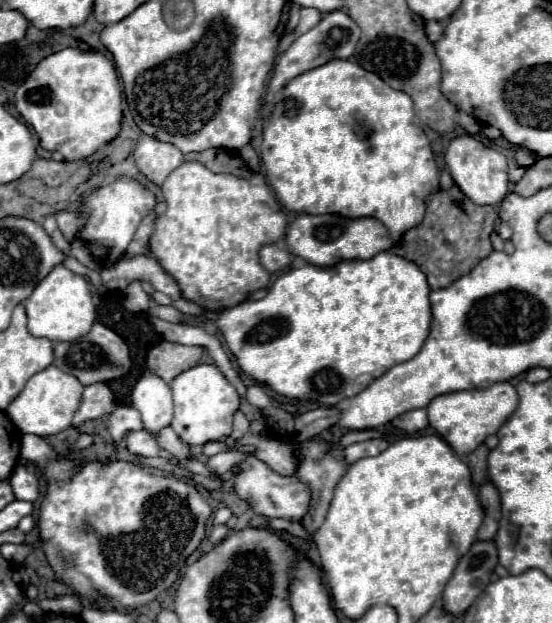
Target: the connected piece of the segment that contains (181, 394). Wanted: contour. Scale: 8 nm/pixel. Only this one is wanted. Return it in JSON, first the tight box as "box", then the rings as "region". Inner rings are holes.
{"box":[171,365,239,445],"region":[[[195,365],[185,369],[171,381],[175,415],[171,421],[173,431],[189,445],[205,445],[231,435],[233,413],[239,409],[239,395],[235,387],[225,379],[217,365]]]}

